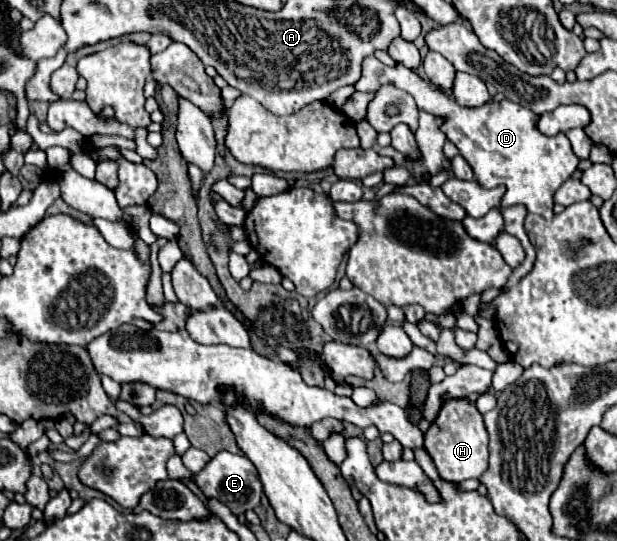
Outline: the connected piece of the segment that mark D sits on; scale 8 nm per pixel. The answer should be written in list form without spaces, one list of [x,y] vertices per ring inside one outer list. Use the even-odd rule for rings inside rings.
[[[375,56],[365,58],[363,74],[355,84],[355,90],[377,92],[377,88],[385,84],[393,84],[409,92],[415,98],[419,110],[425,110],[443,120],[441,130],[459,148],[459,154],[469,162],[475,172],[475,180],[483,188],[495,188],[499,184],[507,188],[507,194],[501,200],[503,208],[523,204],[529,212],[539,214],[545,220],[553,218],[553,194],[577,170],[581,162],[571,150],[565,134],[543,136],[537,130],[539,116],[511,100],[491,100],[479,108],[465,108],[449,98],[445,92],[441,92],[441,88],[435,88],[431,82],[425,82],[413,70],[405,68],[401,62],[397,62],[395,66],[387,66]]]

